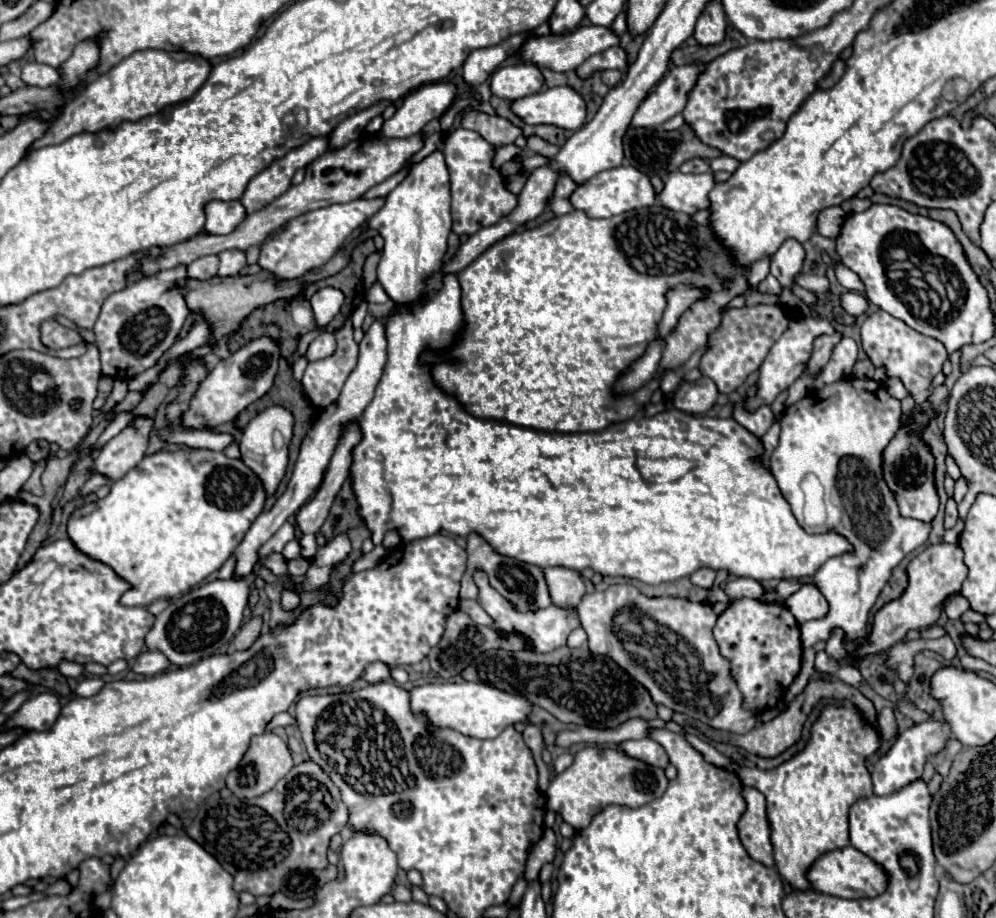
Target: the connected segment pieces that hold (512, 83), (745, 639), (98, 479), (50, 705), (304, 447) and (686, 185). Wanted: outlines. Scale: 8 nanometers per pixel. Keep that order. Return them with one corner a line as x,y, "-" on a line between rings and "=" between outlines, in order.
507,64
493,72
491,92
505,100
517,100
539,92
543,86
541,70
533,64
=
749,598
731,602
731,606
717,618
713,636
721,654
731,662
747,708
773,708
799,674
803,652
799,642
799,626
785,606
763,604
=
93,474
85,484
83,484
83,488
81,488
81,494
89,494
89,492
95,492
97,488
101,488
101,486
105,486
105,484
111,484
111,480
107,478
107,476
103,476
103,474
=
43,692
27,702
23,702
23,706
5,722
3,730
7,728
27,728
27,730
49,730
57,716
61,712
61,704
59,698
51,692
=
375,320
371,324
371,328
365,332
363,340
359,342
359,362
355,366
355,370
349,374
343,390
341,390
341,396
337,398
335,406
327,406
323,410
323,414
315,420
315,424
311,426
311,430
307,432
303,444
301,444
301,452
299,452
299,458
295,462
295,468
293,468
293,476
289,480
289,486
287,490
283,492
281,498
277,498
277,502
273,504
271,510
267,512
261,512
257,516
257,520
251,524
249,532
245,534
245,538
241,540
241,544
237,546
237,550
233,552
235,558
237,558
237,568
235,568
235,576
245,576
251,572
255,560
257,560
257,550
261,548
261,544
265,544
285,522
291,514
295,514
311,496
313,492
319,488
321,480
323,480
323,474
329,466
329,460
339,444
339,438
343,436
345,432
345,426
349,426
351,422
359,420
359,416
363,414
363,410
369,406
369,402
373,400
375,396
375,388
381,380
381,374
387,366
387,324
381,322
381,320
=
679,170
665,178
663,190
657,194
657,202
663,208
693,214
709,206
707,194
713,188
713,172
707,174
683,174

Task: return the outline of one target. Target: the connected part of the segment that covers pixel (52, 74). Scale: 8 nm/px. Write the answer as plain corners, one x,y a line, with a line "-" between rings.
31,62
23,68
23,82
27,86
37,86
37,88
49,88
59,82
59,72
47,64

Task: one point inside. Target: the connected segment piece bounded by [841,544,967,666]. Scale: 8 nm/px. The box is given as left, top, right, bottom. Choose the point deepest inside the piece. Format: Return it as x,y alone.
938,572

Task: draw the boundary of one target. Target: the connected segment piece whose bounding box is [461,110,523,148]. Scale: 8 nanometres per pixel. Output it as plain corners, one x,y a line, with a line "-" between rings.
465,110
461,120
461,127
475,130
475,132
481,132
481,136
487,142
491,142
495,148
499,148
503,144
511,144
519,136
523,136
521,128
517,128
507,118
489,116
489,114
479,112
479,110

